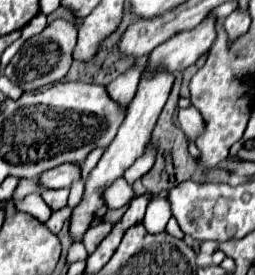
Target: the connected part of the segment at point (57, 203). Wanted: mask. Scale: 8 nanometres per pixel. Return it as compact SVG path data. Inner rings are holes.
M46 189L46 193L42 193L42 197L52 207L52 211L56 211L56 209L66 205L68 193L70 193L70 189Z

